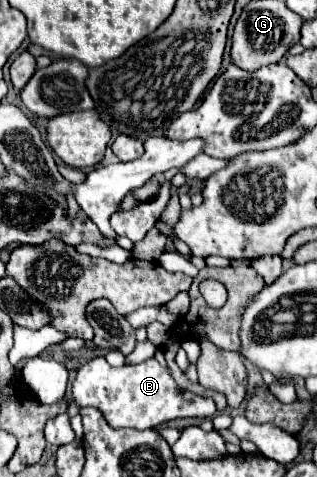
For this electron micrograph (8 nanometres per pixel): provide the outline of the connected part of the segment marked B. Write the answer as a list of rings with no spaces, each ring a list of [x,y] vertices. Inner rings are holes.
[[[95,357],[85,363],[73,381],[73,403],[83,407],[99,409],[111,427],[135,427],[135,429],[155,429],[161,423],[181,419],[181,417],[205,417],[215,415],[213,399],[185,393],[173,381],[169,369],[161,367],[157,359],[147,359],[139,365],[111,367],[103,357]]]

